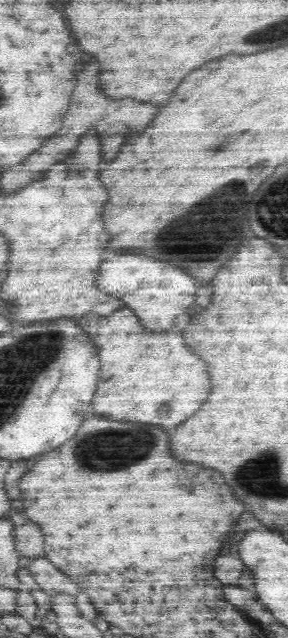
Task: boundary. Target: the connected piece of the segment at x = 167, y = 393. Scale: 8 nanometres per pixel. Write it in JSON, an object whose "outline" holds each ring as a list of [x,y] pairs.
{"outline":[[[120,309],[109,317],[85,314],[75,319],[89,342],[97,347],[101,361],[99,381],[91,401],[95,415],[111,421],[151,423],[171,427],[191,417],[207,399],[211,389],[203,363],[183,345],[177,329],[153,333],[139,325],[130,309]]]}

